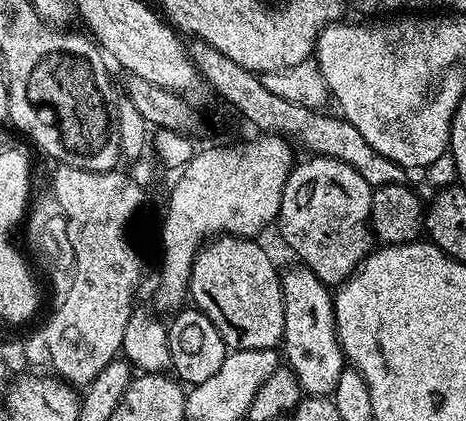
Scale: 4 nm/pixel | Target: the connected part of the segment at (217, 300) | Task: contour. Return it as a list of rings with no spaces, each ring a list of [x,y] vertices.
[[[220,235],[209,240],[196,255],[192,274],[188,280],[190,301],[195,308],[207,315],[210,323],[218,327],[229,350],[276,349],[284,339],[284,292],[280,286],[282,277],[276,274],[276,265],[259,245],[259,240],[247,237]]]

